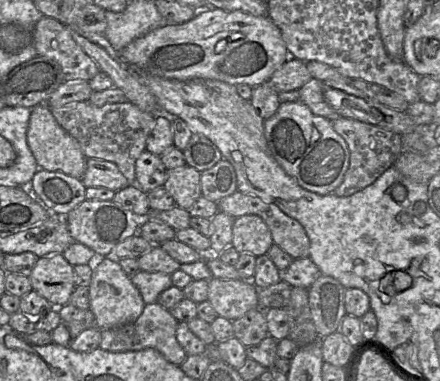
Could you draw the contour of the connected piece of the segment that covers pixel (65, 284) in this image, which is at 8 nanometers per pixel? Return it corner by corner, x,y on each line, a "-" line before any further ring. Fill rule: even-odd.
63,255
38,258
28,278
32,290
55,308
69,304
75,290
74,267
65,260

